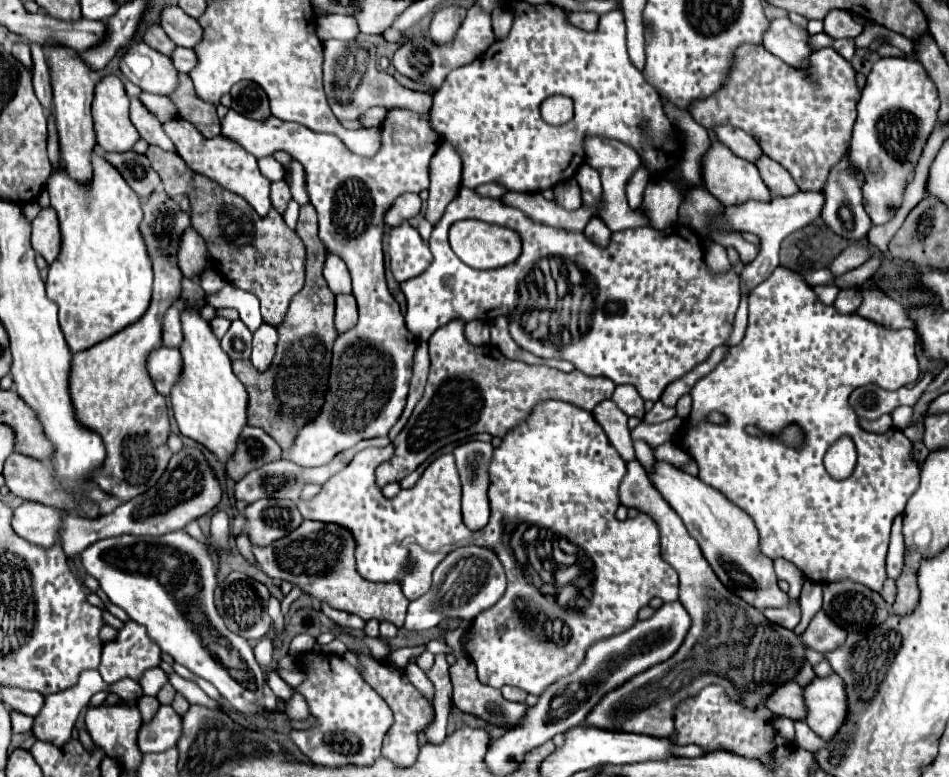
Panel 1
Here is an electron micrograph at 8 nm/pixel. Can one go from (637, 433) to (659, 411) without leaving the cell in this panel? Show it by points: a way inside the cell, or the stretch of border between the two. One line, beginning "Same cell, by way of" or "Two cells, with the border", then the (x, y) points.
Two cells, with the border (644, 420), (650, 424), (660, 424), (660, 422), (665, 422), (678, 416)

